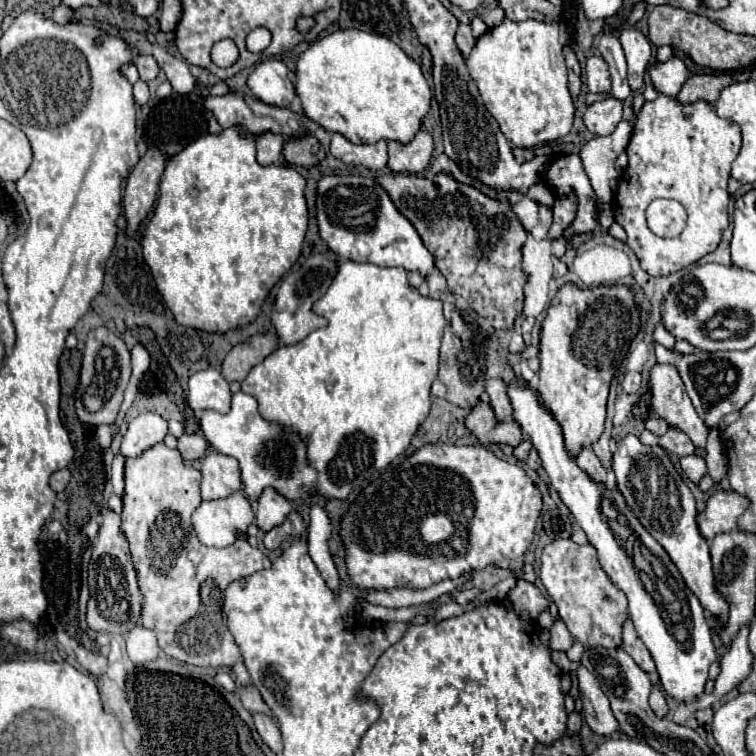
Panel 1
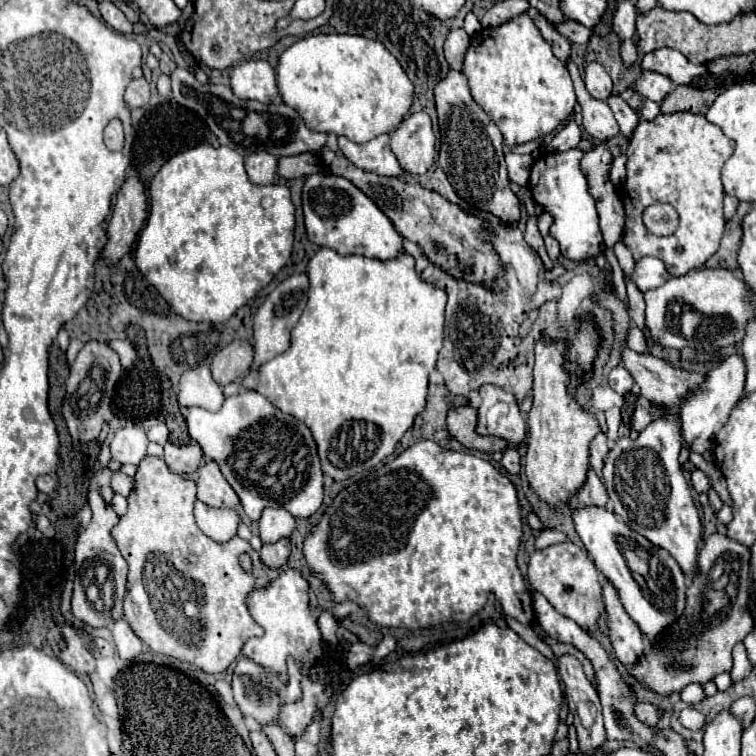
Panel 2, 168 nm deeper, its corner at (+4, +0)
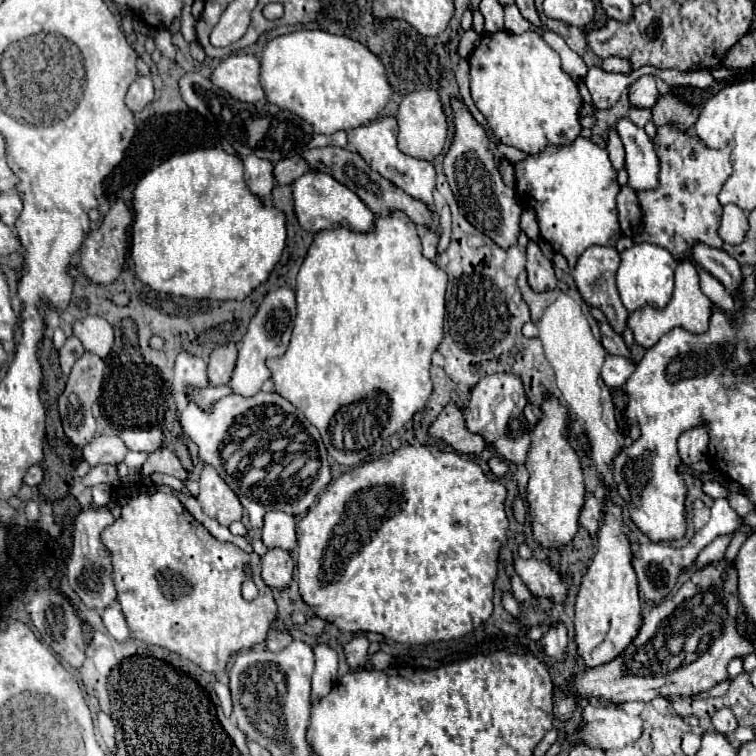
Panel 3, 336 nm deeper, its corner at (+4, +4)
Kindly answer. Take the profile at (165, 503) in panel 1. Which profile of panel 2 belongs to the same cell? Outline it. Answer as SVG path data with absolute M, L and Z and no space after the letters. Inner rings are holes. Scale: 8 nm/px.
M146 455L138 463L138 471L132 479L134 489L128 497L128 509L120 517L120 523L112 529L112 539L118 545L122 557L128 561L130 569L128 591L124 597L124 615L134 633L150 649L154 649L154 653L186 661L204 673L222 673L240 655L242 645L250 637L262 635L262 627L246 609L246 593L258 585L266 585L266 565L262 565L258 551L254 551L248 541L232 537L228 543L216 543L198 529L192 513L196 501L196 483L188 477L172 473L162 457ZM242 553L250 553L252 571L244 571L240 567Z

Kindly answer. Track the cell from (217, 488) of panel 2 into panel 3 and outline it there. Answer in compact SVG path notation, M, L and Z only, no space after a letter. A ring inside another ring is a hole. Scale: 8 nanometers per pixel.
M206 465L200 475L200 493L196 499L200 501L204 513L224 527L228 527L234 521L240 521L244 515L244 507L234 495L234 491L210 465Z

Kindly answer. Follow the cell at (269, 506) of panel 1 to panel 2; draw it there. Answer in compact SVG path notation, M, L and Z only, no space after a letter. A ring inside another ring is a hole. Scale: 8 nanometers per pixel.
M266 507L262 511L262 517L258 521L258 529L260 529L260 539L264 543L274 543L282 537L290 537L292 529L296 525L296 519L282 507L274 509L274 507Z

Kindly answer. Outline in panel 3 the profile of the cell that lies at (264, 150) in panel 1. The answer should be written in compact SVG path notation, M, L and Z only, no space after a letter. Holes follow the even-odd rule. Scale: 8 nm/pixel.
M256 155L244 157L244 179L248 183L248 189L260 197L260 199L270 199L272 187L274 187L274 173L272 173L272 163L266 159L258 159Z

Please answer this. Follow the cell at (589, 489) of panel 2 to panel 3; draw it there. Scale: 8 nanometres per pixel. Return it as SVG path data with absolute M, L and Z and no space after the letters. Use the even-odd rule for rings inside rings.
M588 495L586 503L582 507L580 525L590 533L592 539L596 537L596 533L600 529L600 519L602 519L602 499L596 499L596 497Z

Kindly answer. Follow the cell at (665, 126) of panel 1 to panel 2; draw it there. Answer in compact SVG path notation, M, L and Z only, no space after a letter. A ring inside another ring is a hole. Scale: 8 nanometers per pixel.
M658 113L654 121L640 119L628 143L628 175L622 191L626 211L622 241L632 251L634 261L642 257L656 257L666 265L668 273L676 277L702 267L718 251L726 223L722 211L724 187L720 181L720 171L732 153L734 141L728 139L722 129L712 125L702 113ZM656 201L674 205L682 217L682 223L672 237L674 241L650 235L642 223L644 207Z

